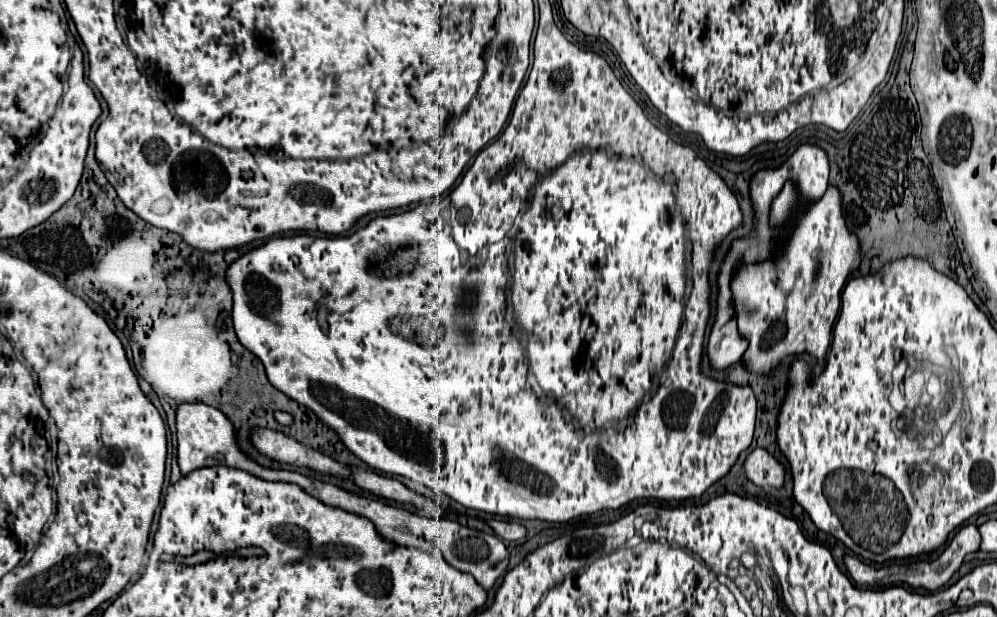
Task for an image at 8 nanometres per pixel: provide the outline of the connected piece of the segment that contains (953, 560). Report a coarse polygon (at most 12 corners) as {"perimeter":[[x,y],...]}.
{"perimeter":[[964,525],[934,561],[874,569],[846,555],[858,585],[934,592],[978,551],[978,525]]}

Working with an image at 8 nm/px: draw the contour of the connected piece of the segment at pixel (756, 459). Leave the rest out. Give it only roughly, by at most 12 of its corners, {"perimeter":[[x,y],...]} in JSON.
{"perimeter":[[754,449],[746,477],[760,487],[782,487],[784,467]]}

